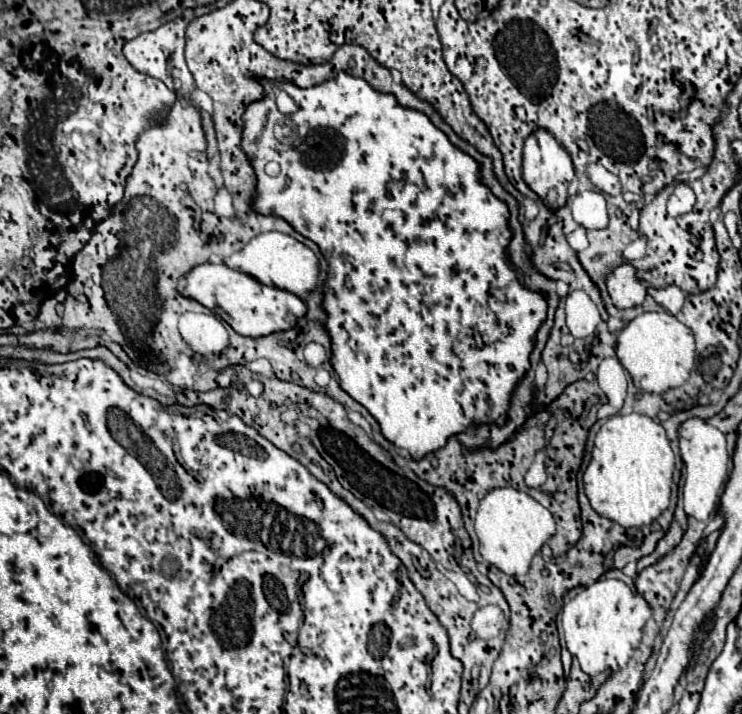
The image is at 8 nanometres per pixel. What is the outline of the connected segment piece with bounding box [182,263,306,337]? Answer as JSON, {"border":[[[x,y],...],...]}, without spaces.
{"border":[[[204,263],[194,267],[186,275],[186,287],[182,289],[182,293],[186,297],[200,301],[204,307],[212,309],[238,335],[244,337],[264,337],[270,333],[294,329],[296,323],[306,315],[306,303],[296,295],[278,287],[266,287],[254,277],[234,271],[226,265]]]}

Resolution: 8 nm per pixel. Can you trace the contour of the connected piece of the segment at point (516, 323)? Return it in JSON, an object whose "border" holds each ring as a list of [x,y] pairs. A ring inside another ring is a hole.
{"border":[[[342,73],[342,75],[338,75],[336,79],[330,79],[330,81],[322,83],[322,85],[314,85],[314,87],[308,87],[308,89],[300,89],[300,87],[294,85],[294,83],[278,83],[278,81],[276,81],[274,85],[276,85],[278,89],[284,89],[284,91],[296,101],[298,111],[290,115],[290,121],[288,121],[288,117],[278,115],[278,111],[274,111],[274,115],[270,115],[270,117],[266,117],[266,113],[262,112],[260,112],[260,115],[250,115],[252,111],[258,111],[258,109],[260,109],[260,103],[264,103],[264,101],[270,103],[270,107],[276,107],[274,97],[270,99],[270,91],[266,91],[264,99],[250,103],[248,109],[246,109],[246,113],[244,113],[244,129],[241,147],[250,159],[250,163],[257,178],[256,190],[258,191],[256,191],[256,195],[252,201],[252,209],[262,215],[275,215],[274,211],[278,211],[278,217],[286,219],[300,235],[312,239],[312,241],[320,247],[322,255],[324,255],[326,261],[328,261],[328,276],[324,284],[324,293],[326,293],[326,295],[324,295],[323,304],[326,313],[328,313],[328,323],[326,323],[326,327],[328,327],[330,337],[332,337],[332,367],[334,367],[334,371],[336,371],[336,375],[338,375],[338,379],[340,379],[340,387],[342,387],[352,399],[356,399],[358,403],[362,403],[362,405],[376,417],[376,421],[380,423],[382,435],[384,435],[388,441],[392,441],[398,449],[410,451],[414,459],[422,459],[422,455],[426,455],[426,453],[430,453],[430,451],[436,451],[438,447],[442,447],[442,443],[446,443],[446,439],[448,439],[450,435],[456,435],[458,431],[466,431],[466,427],[470,427],[470,423],[474,423],[474,419],[478,419],[478,423],[496,423],[496,425],[502,425],[502,423],[506,421],[506,411],[508,411],[508,407],[510,407],[510,393],[512,393],[512,389],[516,387],[516,383],[524,377],[526,369],[530,367],[528,357],[530,357],[530,353],[532,353],[532,349],[534,349],[534,337],[536,337],[536,331],[538,331],[540,323],[546,319],[546,299],[544,299],[542,293],[534,293],[534,291],[524,289],[524,285],[518,281],[518,275],[512,273],[510,265],[506,263],[506,247],[508,247],[508,241],[510,241],[510,229],[508,229],[508,223],[506,223],[506,221],[508,221],[508,207],[506,207],[500,199],[496,199],[496,197],[490,193],[488,187],[484,187],[484,185],[478,181],[478,167],[480,167],[480,165],[478,165],[472,157],[468,157],[466,153],[462,153],[460,149],[456,149],[456,147],[448,141],[448,137],[446,137],[440,129],[436,129],[436,127],[432,125],[432,121],[430,121],[424,113],[414,111],[414,109],[400,107],[398,101],[394,99],[394,95],[386,95],[386,93],[374,91],[364,79],[356,79],[356,77],[350,77],[350,75]],[[278,121],[288,121],[288,123],[294,121],[294,127],[298,127],[298,139],[290,139],[290,141],[284,143],[286,135],[276,135],[276,137],[274,137],[274,127],[270,127],[270,123],[278,123]],[[292,205],[304,205],[304,219],[292,219]],[[482,393],[486,393],[488,399],[492,399],[492,401],[472,401],[474,395],[476,395],[476,399],[480,399],[478,395],[482,395]]]}

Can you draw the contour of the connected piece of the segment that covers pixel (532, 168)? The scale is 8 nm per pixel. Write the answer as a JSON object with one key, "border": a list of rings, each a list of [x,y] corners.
{"border":[[[534,131],[526,143],[524,143],[524,163],[522,163],[522,179],[526,181],[526,185],[540,197],[540,201],[556,211],[560,207],[566,205],[568,199],[568,187],[570,181],[574,179],[574,167],[572,167],[572,159],[570,155],[564,151],[564,147],[554,139],[554,135],[550,135],[548,131]]]}

